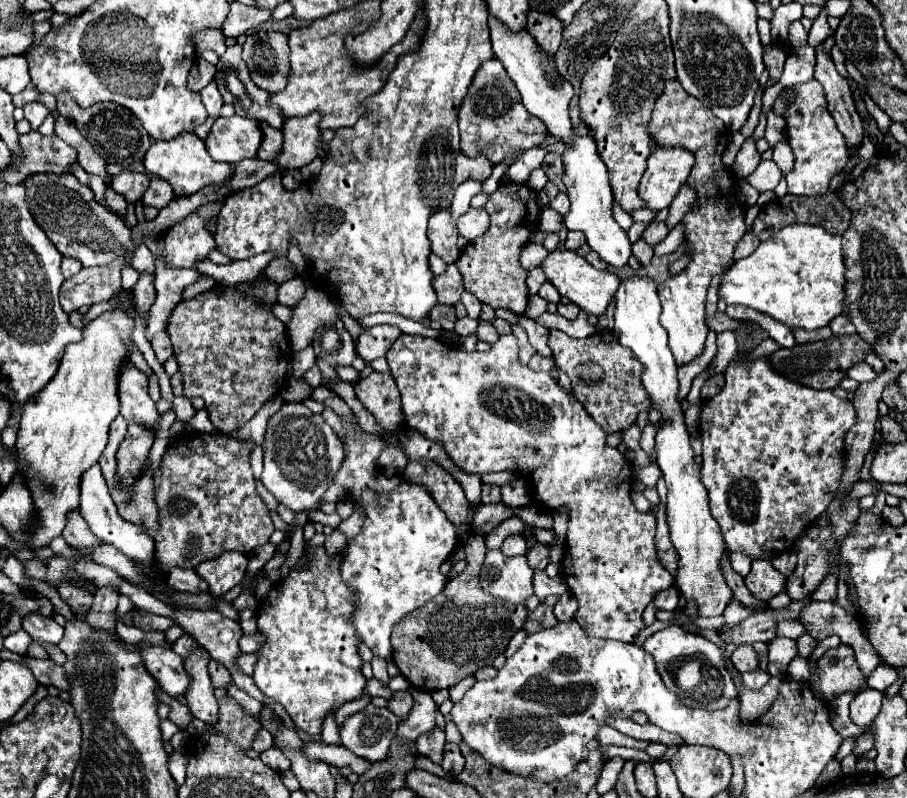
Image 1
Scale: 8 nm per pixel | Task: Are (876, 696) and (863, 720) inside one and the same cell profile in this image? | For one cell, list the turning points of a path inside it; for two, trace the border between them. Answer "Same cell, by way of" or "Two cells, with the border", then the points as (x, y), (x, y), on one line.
Same cell, by way of (868, 707)

